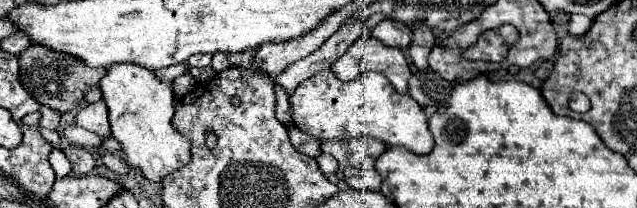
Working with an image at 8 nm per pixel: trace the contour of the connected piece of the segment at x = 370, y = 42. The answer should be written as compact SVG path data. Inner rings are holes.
M361 36L359 40L355 40L347 48L347 52L333 62L331 70L343 82L353 80L367 70L381 72L389 78L399 94L407 94L407 82L411 78L411 68L403 50L389 48L373 36Z

